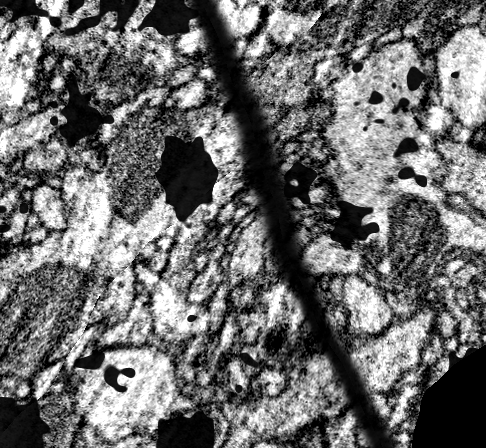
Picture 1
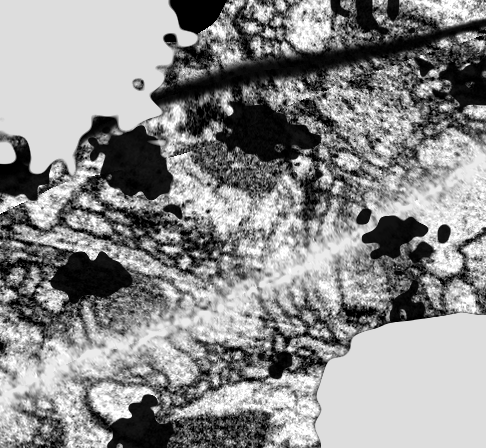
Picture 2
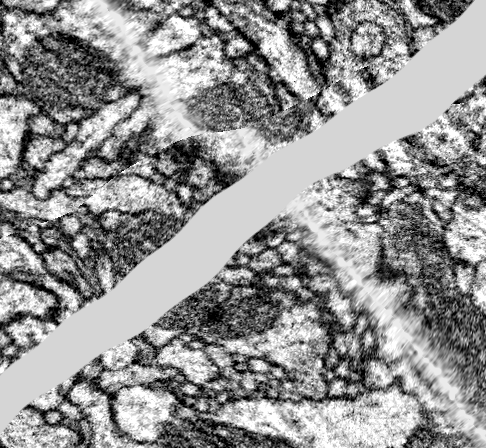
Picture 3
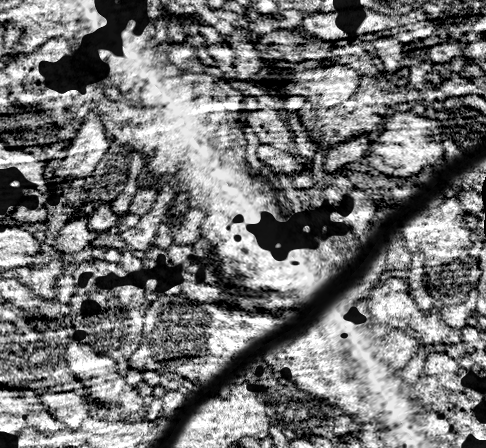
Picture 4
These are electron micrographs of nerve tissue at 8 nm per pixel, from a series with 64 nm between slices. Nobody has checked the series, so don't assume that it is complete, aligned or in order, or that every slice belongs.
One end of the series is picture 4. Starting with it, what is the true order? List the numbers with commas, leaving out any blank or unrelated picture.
4, 3, 2, 1

